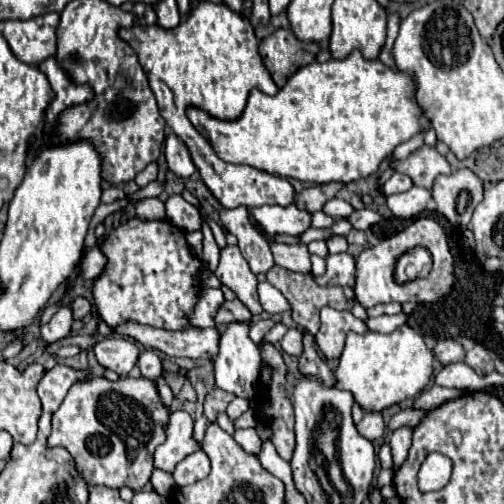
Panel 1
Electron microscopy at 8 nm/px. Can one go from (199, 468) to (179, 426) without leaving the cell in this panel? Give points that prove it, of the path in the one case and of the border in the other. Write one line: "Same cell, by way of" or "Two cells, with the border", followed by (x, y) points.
Two cells, with the border (172, 474), (174, 469), (176, 469), (176, 465), (182, 459), (199, 451), (201, 448)

